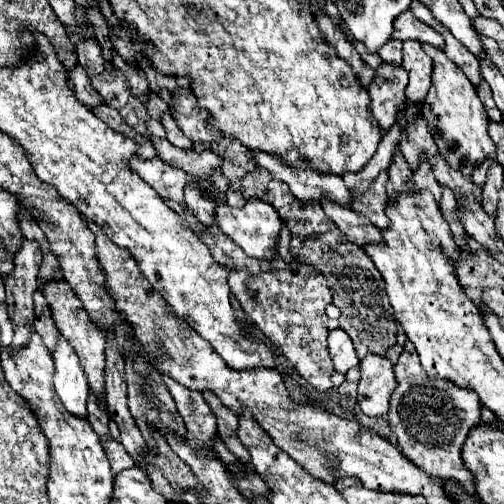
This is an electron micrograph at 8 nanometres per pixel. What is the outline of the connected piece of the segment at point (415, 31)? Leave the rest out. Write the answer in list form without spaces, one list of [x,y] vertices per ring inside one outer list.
[[[410,10],[402,12],[402,16],[396,18],[392,38],[398,38],[402,42],[404,40],[418,40],[418,42],[428,42],[436,48],[442,48],[442,36],[434,28],[430,28],[430,26],[422,24],[420,20],[416,20]]]

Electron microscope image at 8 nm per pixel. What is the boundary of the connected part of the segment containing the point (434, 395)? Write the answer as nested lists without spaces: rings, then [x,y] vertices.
[[[402,352],[394,366],[398,388],[392,394],[388,422],[396,432],[398,444],[418,468],[442,480],[456,480],[462,486],[472,486],[472,472],[466,470],[460,450],[468,432],[480,422],[480,400],[472,390],[460,388],[450,380],[434,380],[426,374],[418,354]]]

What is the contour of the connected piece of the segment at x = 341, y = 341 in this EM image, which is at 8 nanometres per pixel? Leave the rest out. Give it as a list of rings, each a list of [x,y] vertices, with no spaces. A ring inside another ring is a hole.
[[[336,328],[328,334],[328,350],[332,356],[334,368],[342,374],[346,374],[350,368],[358,366],[358,362],[360,362],[356,352],[354,352],[352,340],[340,328]]]

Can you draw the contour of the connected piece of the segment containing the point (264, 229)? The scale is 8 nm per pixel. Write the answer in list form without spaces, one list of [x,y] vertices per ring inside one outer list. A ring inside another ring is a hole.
[[[250,200],[244,204],[244,208],[230,208],[228,204],[220,204],[216,210],[216,220],[220,230],[226,236],[230,236],[248,256],[268,260],[268,262],[274,260],[282,220],[278,220],[278,214],[274,212],[274,208],[270,208],[270,204],[262,204],[260,200]]]

